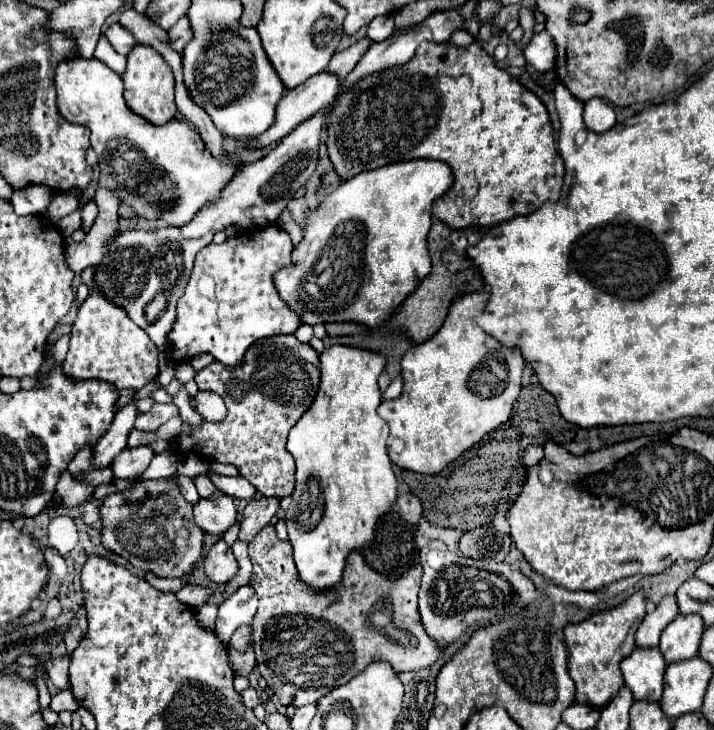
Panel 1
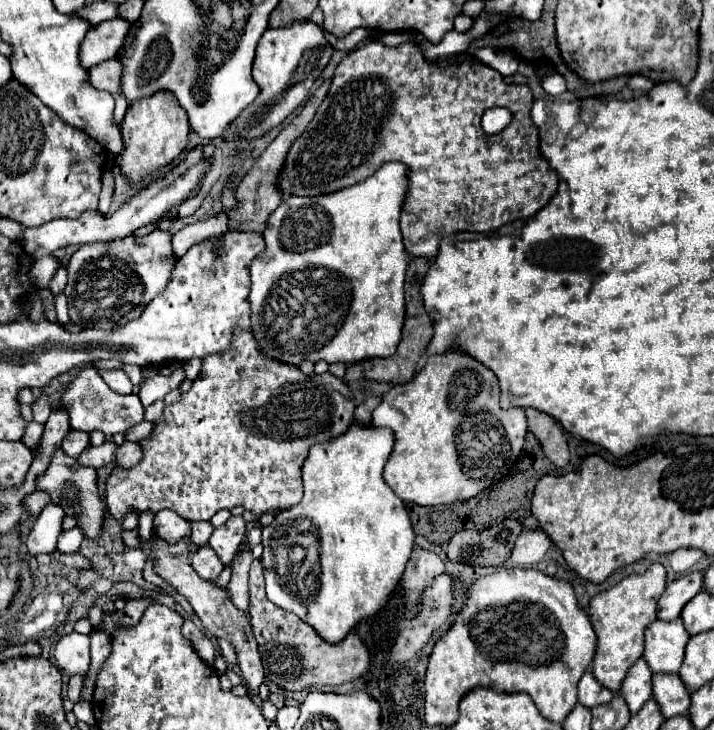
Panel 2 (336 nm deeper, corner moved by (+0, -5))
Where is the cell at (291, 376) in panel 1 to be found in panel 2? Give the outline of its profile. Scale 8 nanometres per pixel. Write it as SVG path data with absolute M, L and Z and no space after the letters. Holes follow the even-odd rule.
M243 330L235 332L233 344L235 344L233 352L225 352L225 354L219 354L219 356L207 356L203 360L203 370L201 370L199 378L193 382L191 390L185 392L179 402L165 406L163 418L153 428L153 436L149 440L141 440L141 446L143 446L143 460L141 460L141 464L129 468L129 470L115 468L111 472L111 476L107 478L105 502L107 502L107 508L109 508L113 518L123 520L123 516L131 508L135 508L137 512L143 512L143 510L157 512L157 510L169 508L169 510L175 510L179 516L183 516L187 520L211 520L211 516L217 510L221 510L221 508L231 510L233 506L243 506L245 510L251 510L253 514L261 516L263 512L285 510L285 508L295 506L295 504L301 502L301 498L303 498L303 480L301 480L303 460L305 460L305 456L307 456L307 452L309 452L309 448L313 444L317 444L321 440L329 440L333 436L339 436L339 434L343 434L349 428L349 422L353 422L353 410L355 410L353 394L351 394L351 390L347 388L347 384L341 378L337 378L337 376L333 376L329 372L307 376L299 368L293 368L293 364L281 364L279 360L269 360L261 352L261 348L257 348L257 340L253 340L251 332L243 332Z

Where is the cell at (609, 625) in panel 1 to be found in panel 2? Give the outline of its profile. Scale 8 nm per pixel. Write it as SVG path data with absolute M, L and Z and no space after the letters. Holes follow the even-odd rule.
M655 562L645 574L631 574L613 588L597 594L589 604L589 620L599 638L591 672L613 694L621 688L627 670L643 656L643 632L655 620L655 606L665 590L665 568Z

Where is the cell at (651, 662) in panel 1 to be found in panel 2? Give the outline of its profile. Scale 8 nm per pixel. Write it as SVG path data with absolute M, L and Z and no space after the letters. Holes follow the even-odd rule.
M681 618L673 622L655 620L645 630L643 658L653 674L677 674L683 662L683 650L689 640Z

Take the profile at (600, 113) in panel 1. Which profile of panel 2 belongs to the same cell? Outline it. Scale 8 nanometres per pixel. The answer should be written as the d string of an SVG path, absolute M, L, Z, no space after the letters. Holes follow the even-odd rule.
M631 76L631 78L627 80L627 88L631 88L631 90L649 92L653 86L655 86L655 82L649 80L649 78L645 78L645 76Z

